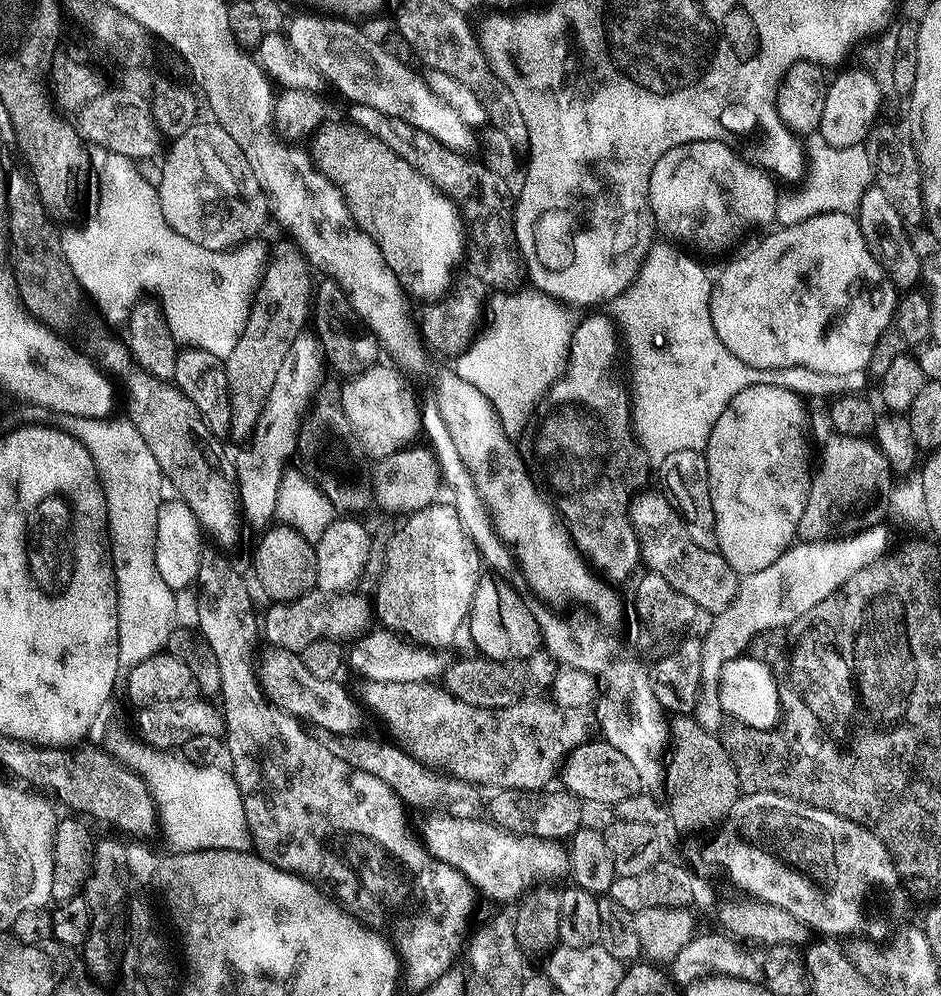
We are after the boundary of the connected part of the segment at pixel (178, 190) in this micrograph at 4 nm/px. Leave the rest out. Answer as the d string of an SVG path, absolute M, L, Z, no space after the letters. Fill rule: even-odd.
M198 122L186 134L175 137L171 141L172 149L164 160L164 169L158 179L160 205L166 222L182 238L190 238L198 246L215 252L235 250L249 242L255 241L256 236L264 228L264 223L270 220L270 201L262 190L258 178L254 178L254 170L250 170L250 162L246 162L246 154L238 150L238 142L222 130L215 122Z

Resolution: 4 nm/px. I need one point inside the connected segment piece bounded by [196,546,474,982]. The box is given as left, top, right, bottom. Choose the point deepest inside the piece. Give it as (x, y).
(310, 813)

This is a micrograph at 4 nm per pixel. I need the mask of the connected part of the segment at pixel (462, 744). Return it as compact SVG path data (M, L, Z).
M430 682L373 683L368 688L367 707L372 707L405 740L403 743L413 753L427 758L433 765L442 764L449 768L446 770L461 781L474 780L482 784L494 784L494 788L498 790L532 794L547 789L544 787L551 782L555 772L557 775L565 757L585 743L584 716L579 711L564 711L542 698L519 700L514 706L505 708L474 708L456 700L443 687L434 686Z

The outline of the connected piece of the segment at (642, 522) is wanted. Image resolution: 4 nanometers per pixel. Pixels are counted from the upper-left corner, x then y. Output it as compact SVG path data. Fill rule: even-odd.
M646 490L636 496L630 510L643 565L666 578L674 590L694 601L699 611L720 615L736 600L741 581L739 573L719 551L706 551L695 545L667 495L652 491Z

